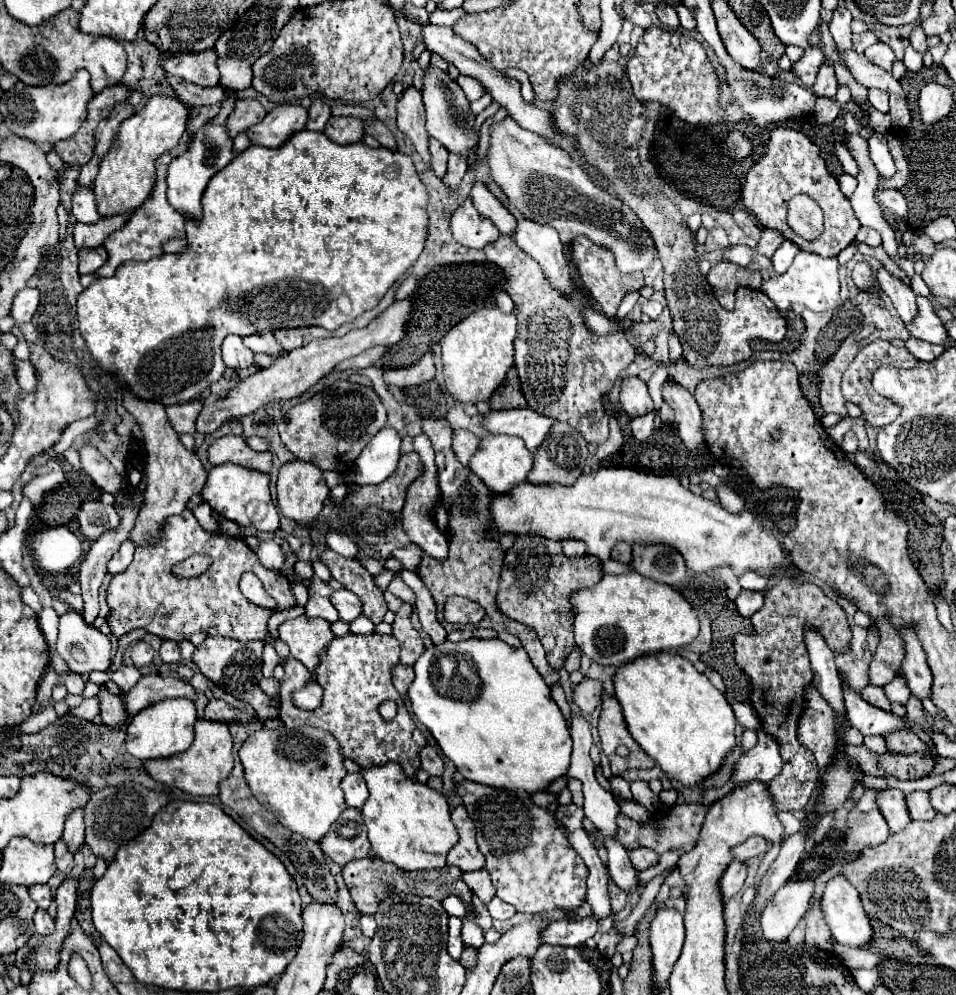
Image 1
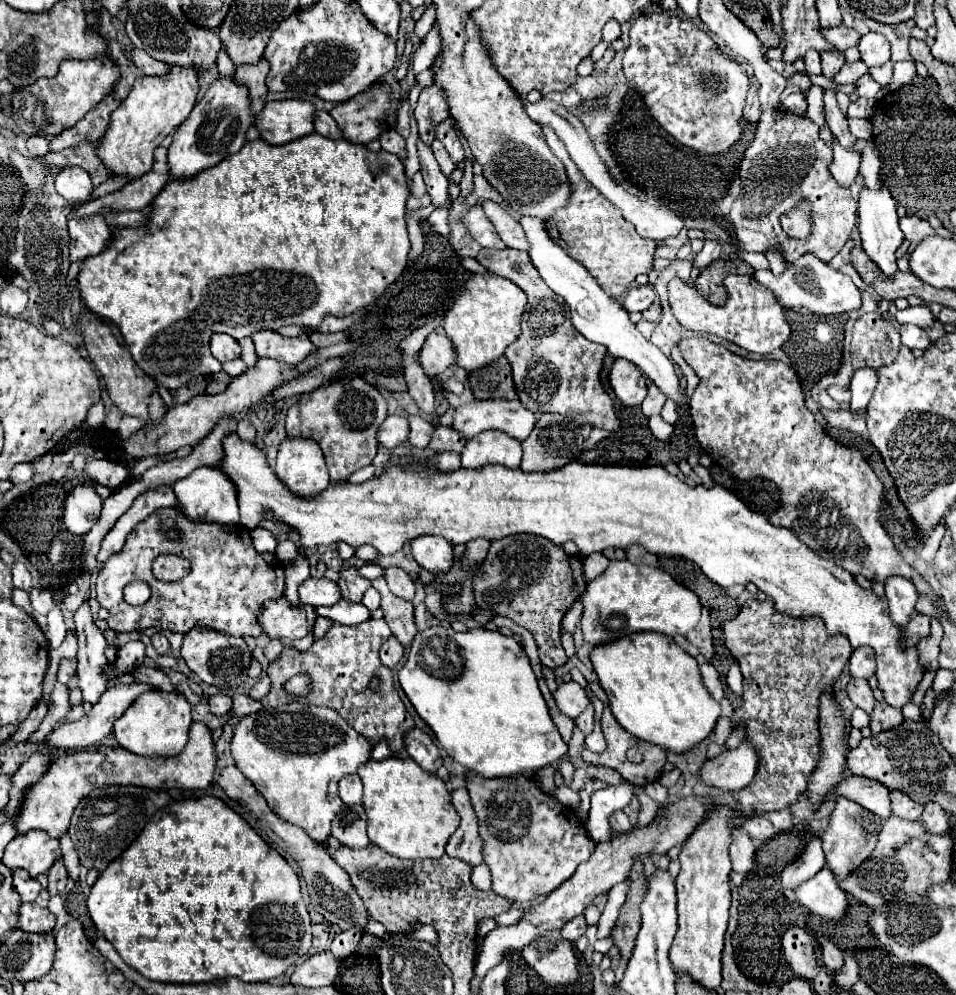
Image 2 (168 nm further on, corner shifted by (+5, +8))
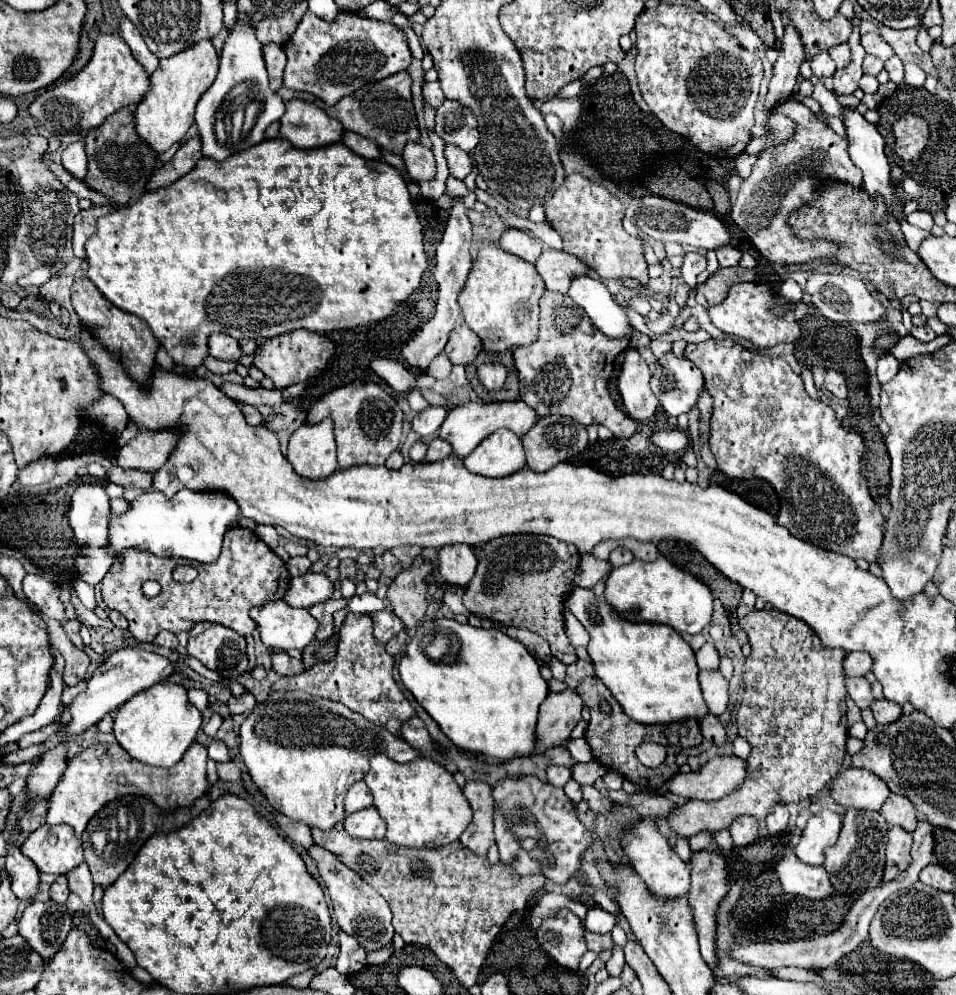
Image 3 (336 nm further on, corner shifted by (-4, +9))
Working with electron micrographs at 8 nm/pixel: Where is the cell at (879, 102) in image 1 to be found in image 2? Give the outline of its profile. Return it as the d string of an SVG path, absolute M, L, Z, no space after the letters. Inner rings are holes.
M865 74L865 76L859 78L859 96L863 96L863 98L875 98L879 90L881 90L881 86L869 74Z

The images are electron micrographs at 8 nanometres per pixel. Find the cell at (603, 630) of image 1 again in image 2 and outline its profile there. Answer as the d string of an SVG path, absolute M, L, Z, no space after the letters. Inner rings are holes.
M629 560L611 562L609 568L591 580L581 596L581 630L591 646L607 644L635 632L659 632L667 636L685 636L697 626L701 616L699 598L677 584L667 572L647 566L647 574Z

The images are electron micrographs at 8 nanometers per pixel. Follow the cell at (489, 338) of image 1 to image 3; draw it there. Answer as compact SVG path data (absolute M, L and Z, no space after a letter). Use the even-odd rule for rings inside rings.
M482 243L458 301L466 323L482 339L484 349L500 353L536 341L538 299L542 293L544 281L532 263L500 249L498 243Z

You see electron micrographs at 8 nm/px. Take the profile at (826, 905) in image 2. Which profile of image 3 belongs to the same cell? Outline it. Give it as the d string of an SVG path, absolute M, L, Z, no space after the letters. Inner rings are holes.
M784 845L784 857L774 865L780 885L788 893L804 895L808 899L826 899L834 893L824 867L812 867L796 859L794 849Z

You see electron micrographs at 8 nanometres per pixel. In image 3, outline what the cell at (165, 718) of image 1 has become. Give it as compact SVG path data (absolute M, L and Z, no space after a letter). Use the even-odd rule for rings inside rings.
M156 683L136 693L116 711L114 737L132 759L152 767L172 767L192 745L200 723L202 715L194 705L188 703L186 687L174 683Z

